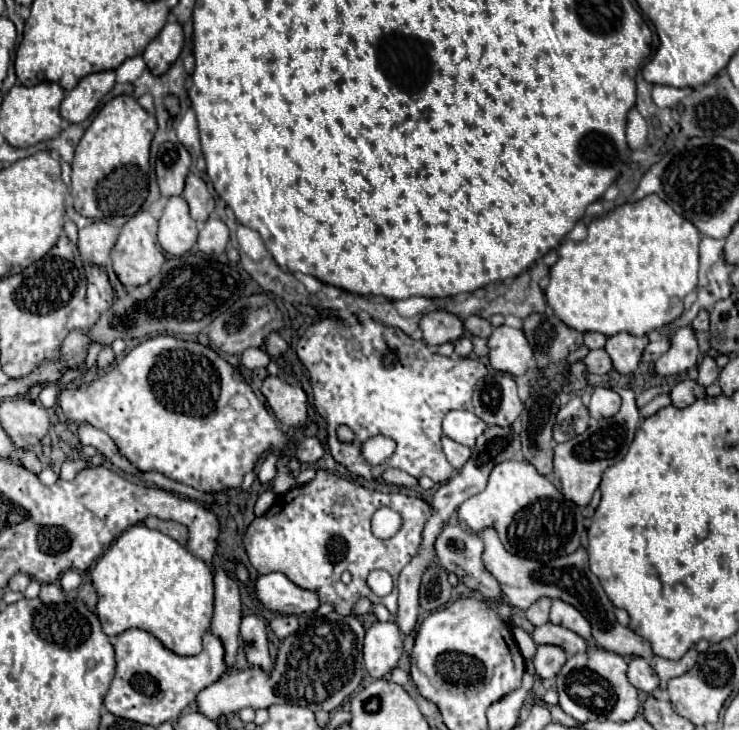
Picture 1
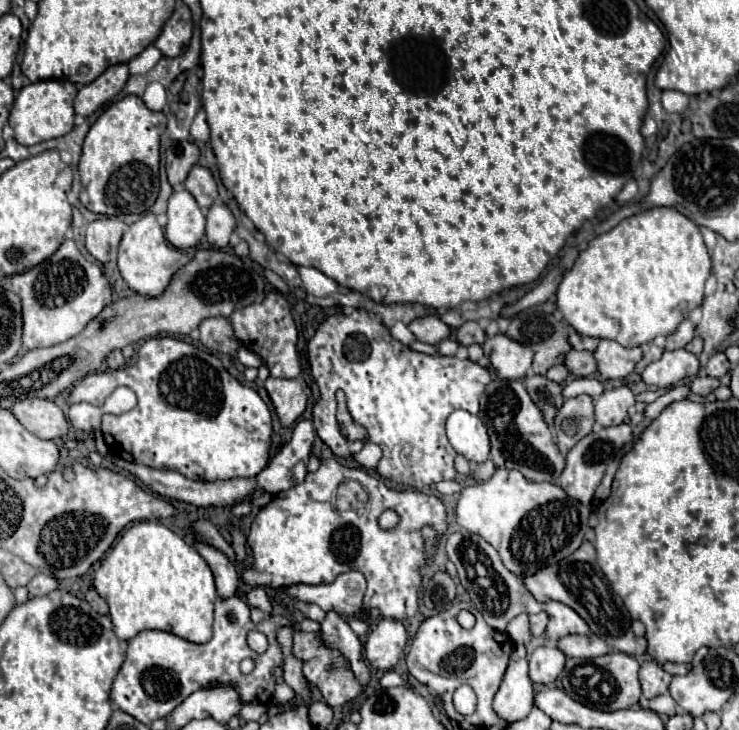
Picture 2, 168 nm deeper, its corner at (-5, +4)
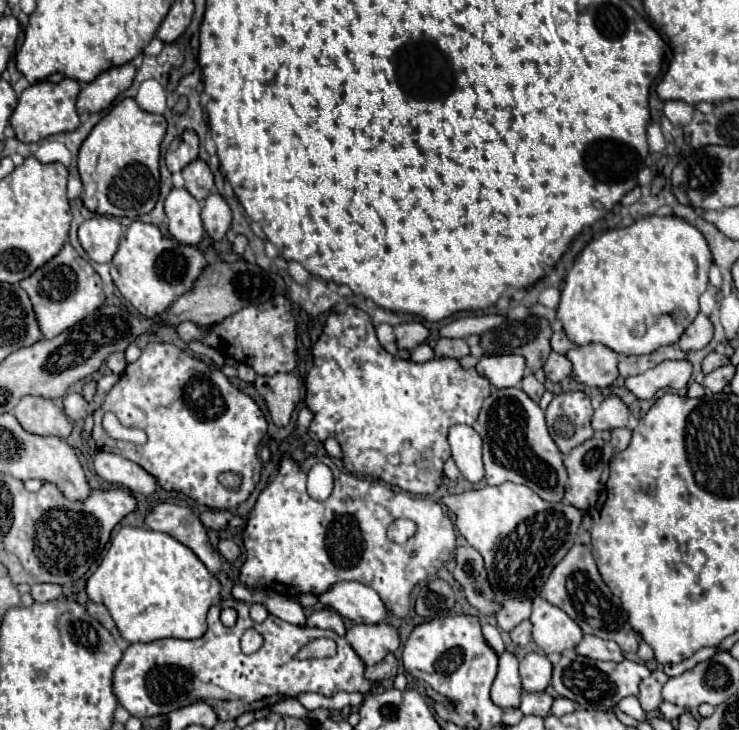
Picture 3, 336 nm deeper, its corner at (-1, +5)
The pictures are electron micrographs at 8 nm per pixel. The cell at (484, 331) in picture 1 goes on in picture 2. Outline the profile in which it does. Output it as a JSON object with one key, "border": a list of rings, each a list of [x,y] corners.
{"border":[[[466,321],[460,329],[456,329],[456,337],[460,345],[472,345],[472,343],[482,345],[486,341],[486,333],[476,321]]]}

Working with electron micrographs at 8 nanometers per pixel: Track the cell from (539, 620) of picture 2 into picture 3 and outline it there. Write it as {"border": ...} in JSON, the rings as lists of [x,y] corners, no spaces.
{"border":[[[524,620],[510,632],[510,638],[516,646],[526,646],[530,642],[530,632],[532,632],[532,624],[530,620]]]}

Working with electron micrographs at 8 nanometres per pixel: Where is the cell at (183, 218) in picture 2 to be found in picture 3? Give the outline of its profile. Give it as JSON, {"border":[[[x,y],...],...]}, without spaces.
{"border":[[[172,190],[164,204],[166,216],[168,216],[168,228],[170,234],[182,242],[196,246],[204,236],[204,226],[200,220],[200,206],[198,200],[186,190]]]}

